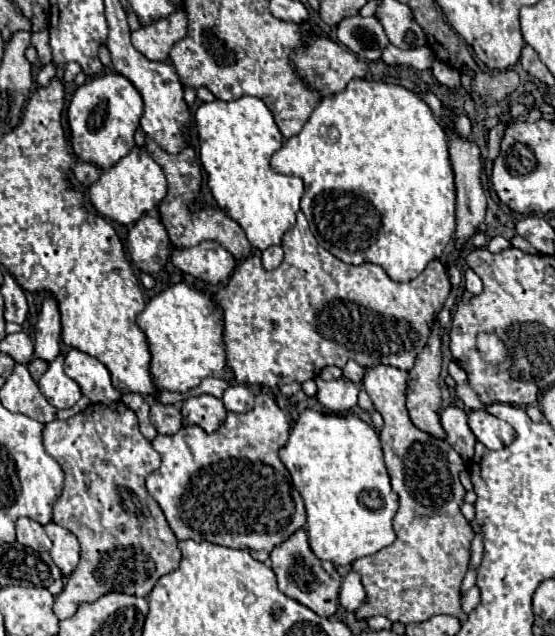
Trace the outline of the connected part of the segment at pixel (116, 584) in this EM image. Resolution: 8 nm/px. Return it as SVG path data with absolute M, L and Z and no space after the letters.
M123 402L89 404L83 412L71 416L69 420L53 420L45 424L43 444L49 456L53 456L65 472L63 494L53 504L55 524L71 530L81 544L81 562L69 576L63 592L55 598L55 616L59 620L69 618L77 612L79 604L93 602L111 590L147 596L161 576L179 568L181 550L177 548L177 538L169 528L159 504L145 488L145 476L159 468L161 456L139 432L135 412Z

